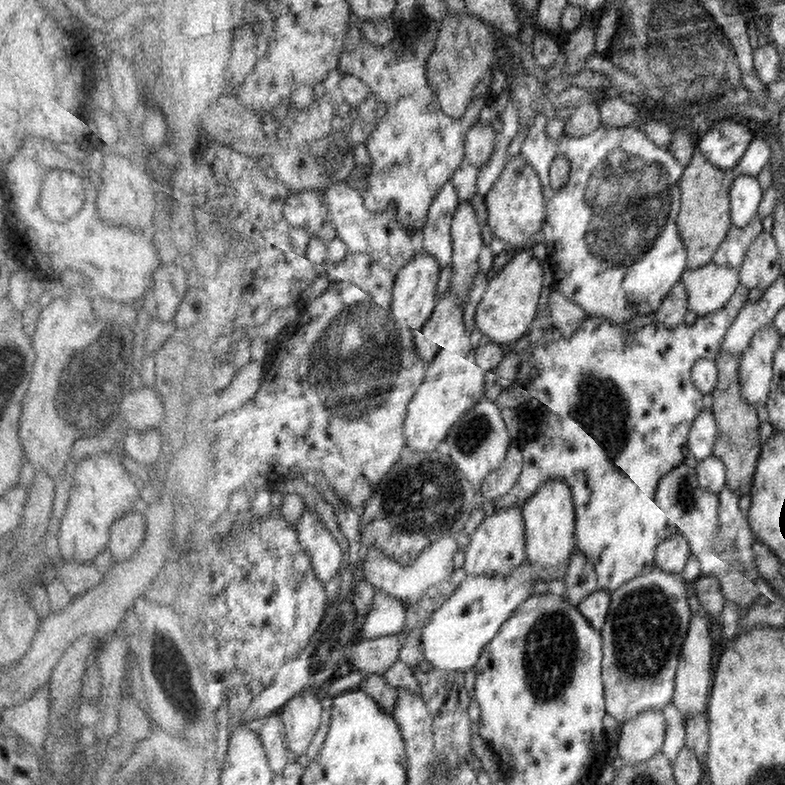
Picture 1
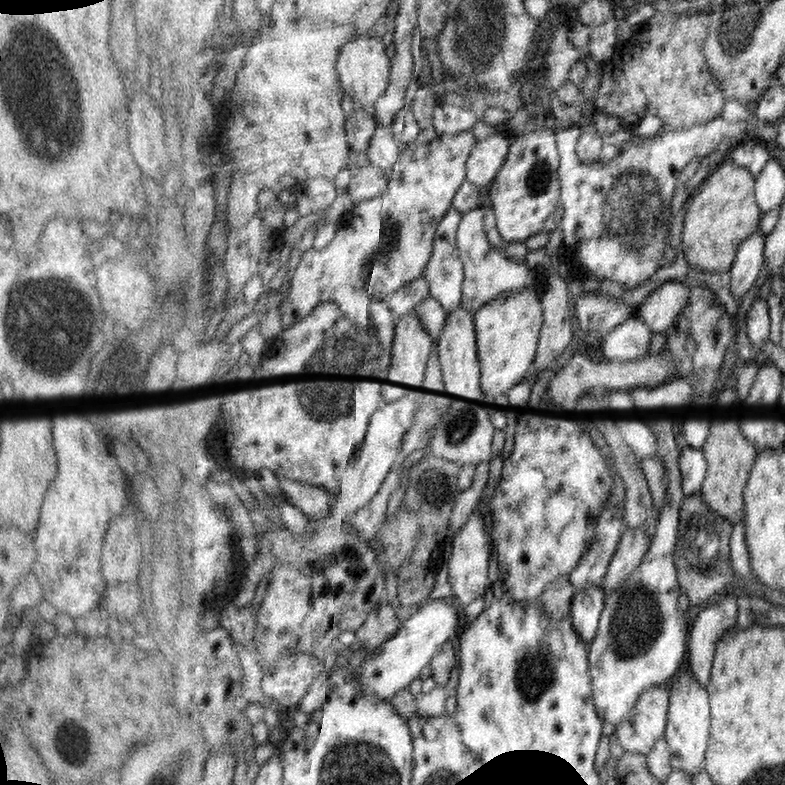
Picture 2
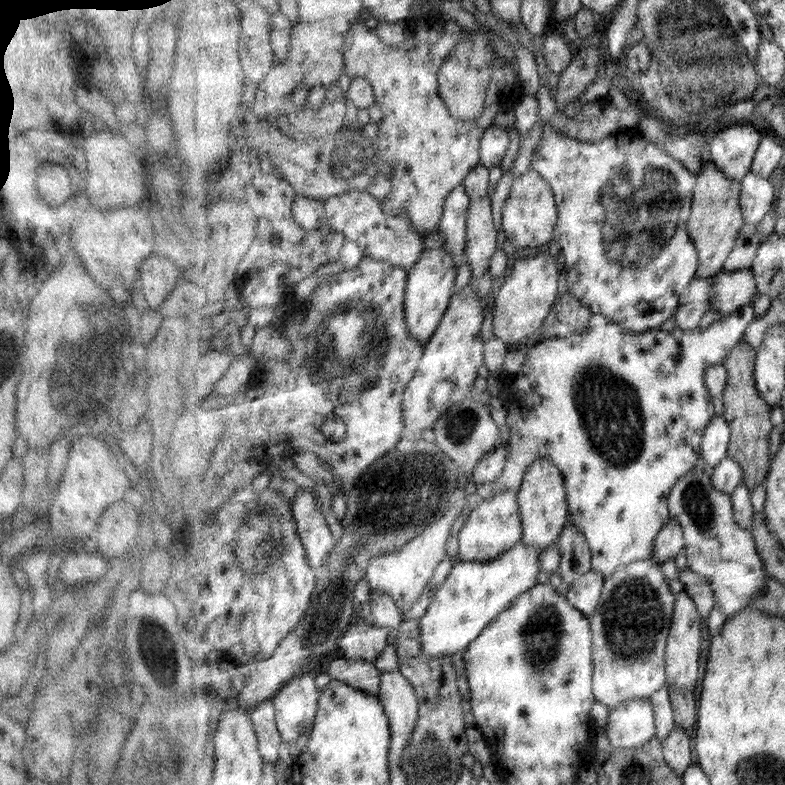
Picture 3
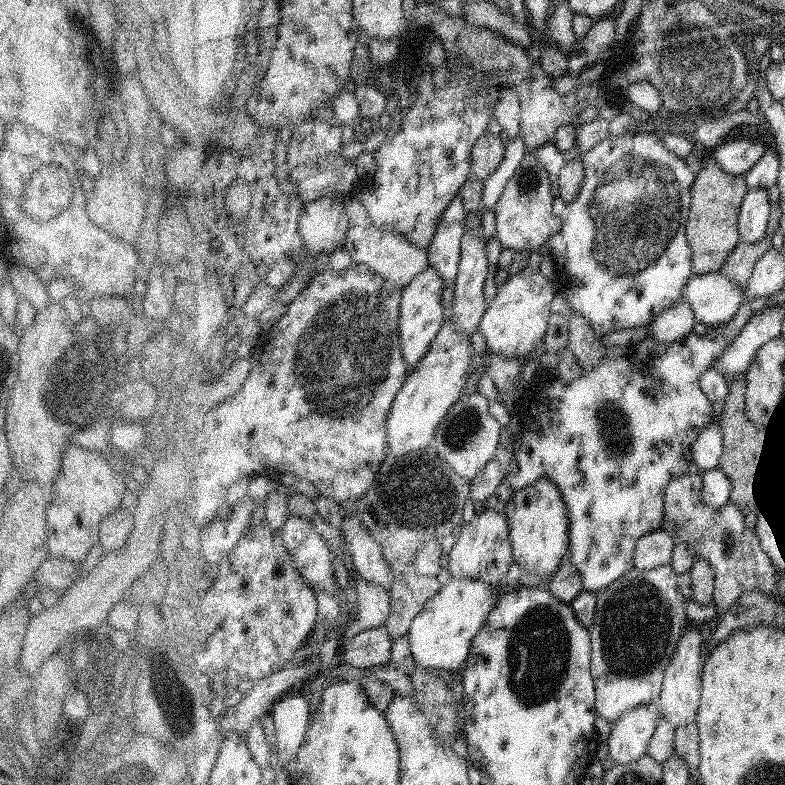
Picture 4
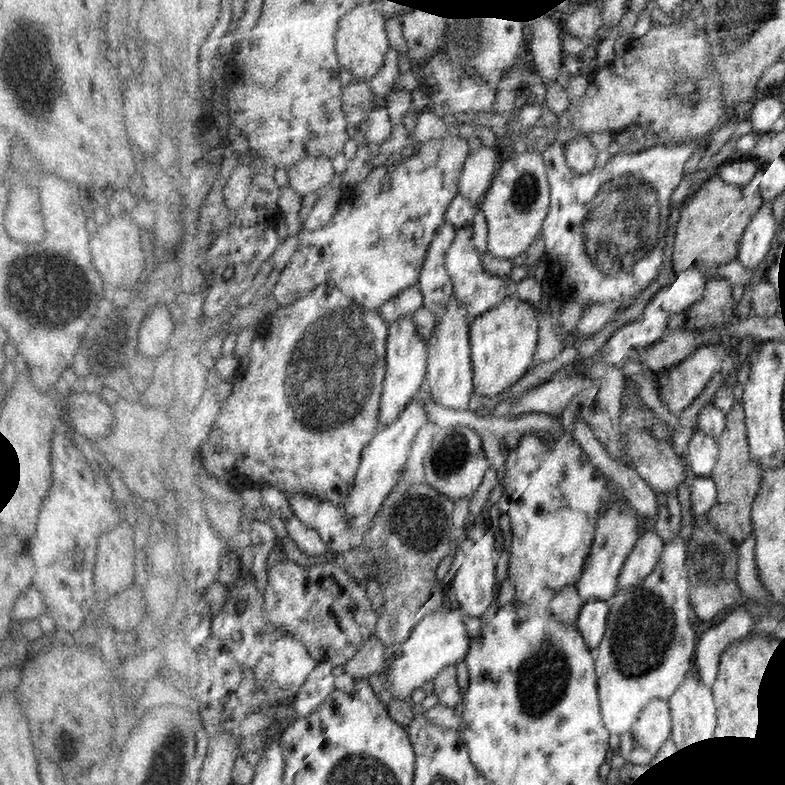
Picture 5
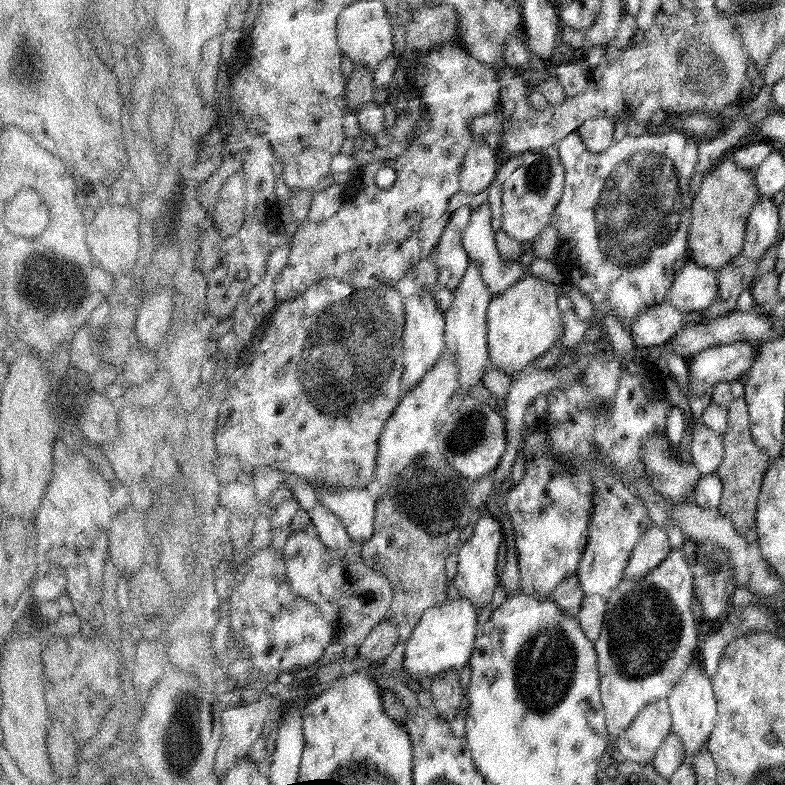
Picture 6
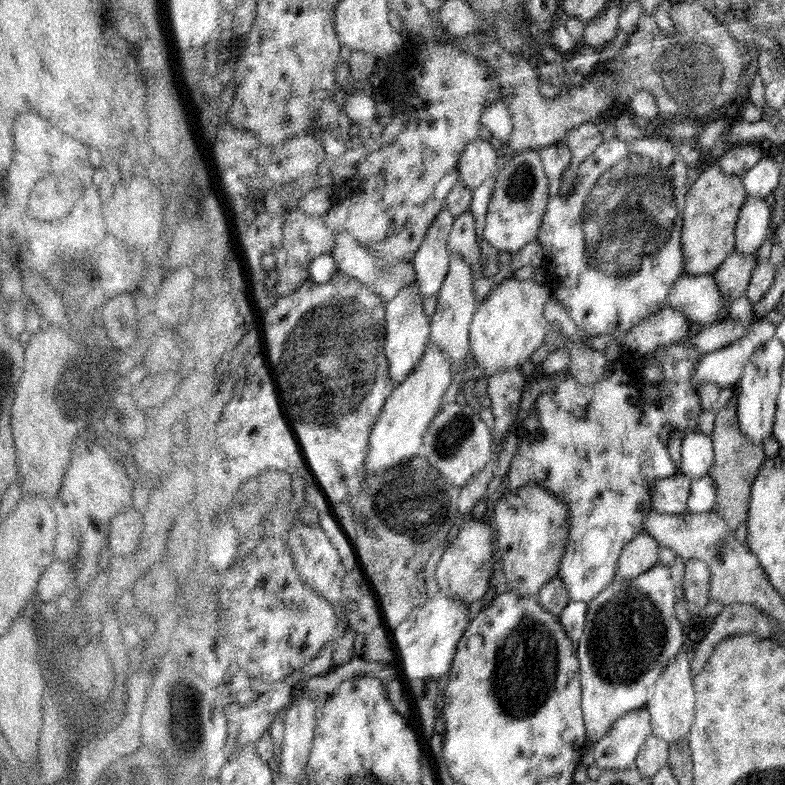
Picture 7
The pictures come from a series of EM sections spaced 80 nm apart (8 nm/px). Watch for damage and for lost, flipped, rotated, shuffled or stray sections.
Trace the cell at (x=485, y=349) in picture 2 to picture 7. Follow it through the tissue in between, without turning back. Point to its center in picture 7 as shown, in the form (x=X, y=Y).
(x=510, y=327)

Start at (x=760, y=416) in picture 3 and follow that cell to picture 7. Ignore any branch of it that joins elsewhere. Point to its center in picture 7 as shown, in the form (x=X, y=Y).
(x=738, y=463)

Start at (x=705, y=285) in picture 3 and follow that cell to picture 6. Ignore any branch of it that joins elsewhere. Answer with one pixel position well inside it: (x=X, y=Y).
(x=657, y=326)

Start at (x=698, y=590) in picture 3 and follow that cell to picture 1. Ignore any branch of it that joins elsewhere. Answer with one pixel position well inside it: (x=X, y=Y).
(x=708, y=589)

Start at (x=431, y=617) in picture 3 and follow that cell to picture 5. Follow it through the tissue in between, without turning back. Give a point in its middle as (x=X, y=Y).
(x=441, y=641)

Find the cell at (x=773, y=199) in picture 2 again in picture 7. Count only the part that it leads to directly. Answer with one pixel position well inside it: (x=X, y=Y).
(x=763, y=179)

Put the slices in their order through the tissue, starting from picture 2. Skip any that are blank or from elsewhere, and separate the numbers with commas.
2, 5, 6, 7, 4, 1, 3

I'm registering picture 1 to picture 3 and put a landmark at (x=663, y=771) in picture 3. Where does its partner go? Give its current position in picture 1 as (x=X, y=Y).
(x=673, y=778)

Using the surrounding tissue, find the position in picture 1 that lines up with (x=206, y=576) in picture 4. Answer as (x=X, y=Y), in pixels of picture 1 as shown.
(x=216, y=583)

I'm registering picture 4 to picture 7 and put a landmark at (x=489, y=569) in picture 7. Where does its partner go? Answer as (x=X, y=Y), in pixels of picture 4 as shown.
(x=498, y=566)

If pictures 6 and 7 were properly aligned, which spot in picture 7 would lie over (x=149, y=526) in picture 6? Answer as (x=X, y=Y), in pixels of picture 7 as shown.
(x=151, y=530)

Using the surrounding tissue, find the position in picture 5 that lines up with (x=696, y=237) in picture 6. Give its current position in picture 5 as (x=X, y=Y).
(x=681, y=253)

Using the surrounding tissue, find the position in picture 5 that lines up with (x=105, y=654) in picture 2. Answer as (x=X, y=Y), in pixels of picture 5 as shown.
(x=101, y=663)

